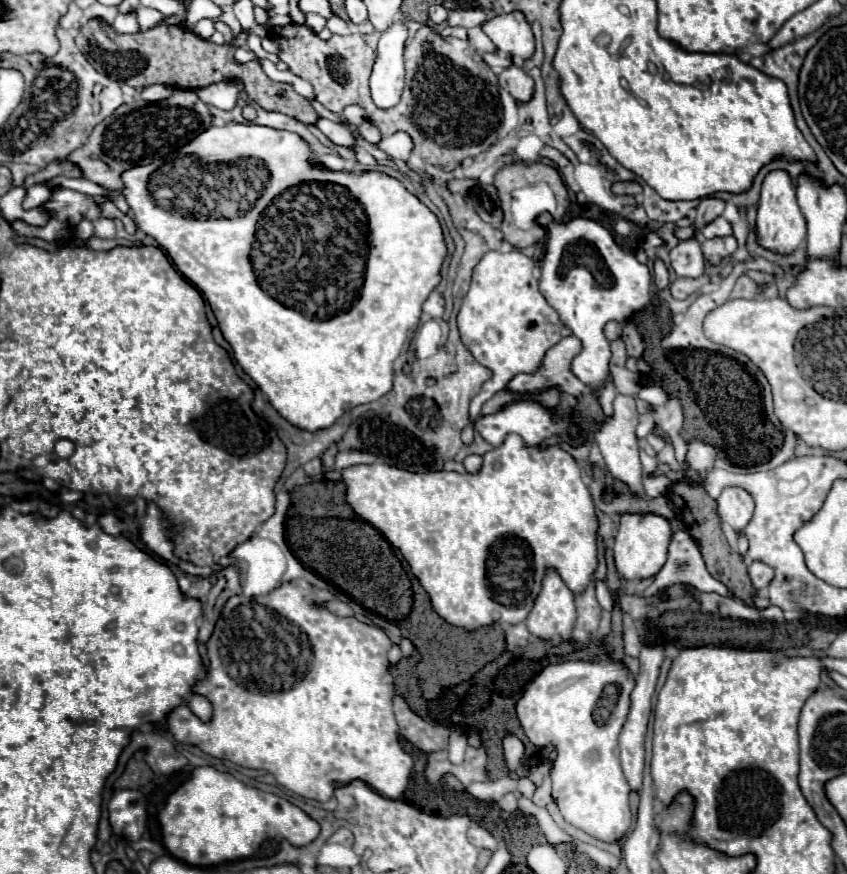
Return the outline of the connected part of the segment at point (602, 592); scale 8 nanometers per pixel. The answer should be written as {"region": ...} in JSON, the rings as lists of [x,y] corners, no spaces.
{"region":[[[605,581],[596,582],[596,598],[604,610],[612,611],[613,601]]]}

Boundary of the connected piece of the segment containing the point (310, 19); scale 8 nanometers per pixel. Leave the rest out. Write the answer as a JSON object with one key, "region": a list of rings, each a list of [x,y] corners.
{"region":[[[310,12],[310,14],[306,14],[306,26],[312,28],[314,32],[320,32],[326,26],[326,18],[316,12]]]}

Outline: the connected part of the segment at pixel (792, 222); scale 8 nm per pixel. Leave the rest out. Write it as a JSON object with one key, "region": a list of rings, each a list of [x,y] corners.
{"region":[[[786,170],[770,172],[762,182],[762,194],[758,200],[758,218],[756,218],[756,236],[764,248],[776,250],[780,254],[790,254],[806,238],[806,218],[798,208],[794,180]]]}

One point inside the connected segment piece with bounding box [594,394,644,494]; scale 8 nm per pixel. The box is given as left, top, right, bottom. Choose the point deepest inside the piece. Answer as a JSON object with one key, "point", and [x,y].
{"point":[617,439]}

